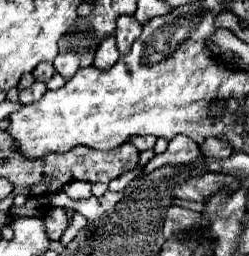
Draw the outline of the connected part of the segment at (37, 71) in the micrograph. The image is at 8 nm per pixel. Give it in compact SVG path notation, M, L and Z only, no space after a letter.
M40 62L36 68L34 68L34 78L36 80L40 80L40 82L48 82L50 80L50 76L54 74L56 70L54 70L54 66L50 64L50 62Z

